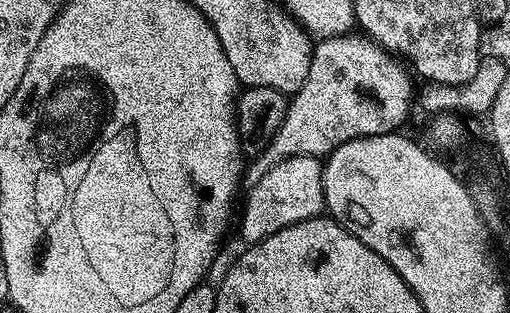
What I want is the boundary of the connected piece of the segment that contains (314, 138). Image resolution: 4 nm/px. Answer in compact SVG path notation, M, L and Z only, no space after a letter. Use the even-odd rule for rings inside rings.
M357 32L341 34L338 38L320 39L313 47L311 69L307 71L307 80L303 80L303 88L299 88L289 98L287 116L283 124L277 129L273 139L265 145L265 150L250 161L253 162L250 166L248 163L244 167L244 185L249 188L255 186L271 168L275 168L285 158L307 156L321 160L332 154L335 148L356 138L400 131L405 117L409 114L410 74L410 71L400 64L402 65L394 55L378 46L372 38Z

